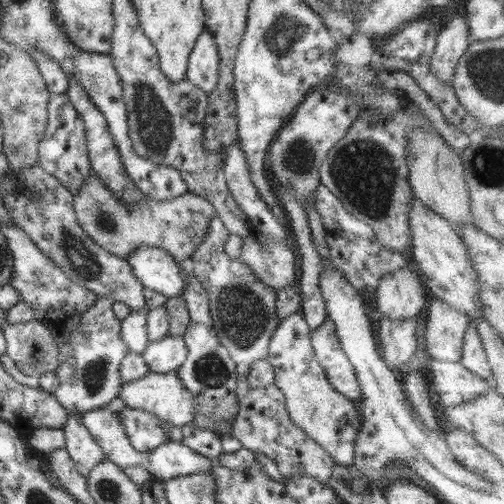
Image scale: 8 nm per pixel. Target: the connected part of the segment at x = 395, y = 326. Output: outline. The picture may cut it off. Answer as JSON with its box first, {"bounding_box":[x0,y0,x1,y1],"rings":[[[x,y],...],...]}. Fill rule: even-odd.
{"bounding_box":[378,315,422,369],"rings":[[[422,315],[414,318],[398,320],[389,316],[380,317],[378,338],[382,348],[382,361],[388,369],[398,368],[408,363],[417,346],[417,324],[422,321]]]}

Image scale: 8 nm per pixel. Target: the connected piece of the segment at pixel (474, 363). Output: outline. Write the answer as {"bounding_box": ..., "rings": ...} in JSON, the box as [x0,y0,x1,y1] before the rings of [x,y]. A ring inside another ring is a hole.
{"bounding_box":[460,321,491,379],"rings":[[[474,321],[469,323],[468,330],[464,335],[460,364],[482,379],[487,379],[491,376],[490,364],[488,363],[486,352],[484,351]]]}

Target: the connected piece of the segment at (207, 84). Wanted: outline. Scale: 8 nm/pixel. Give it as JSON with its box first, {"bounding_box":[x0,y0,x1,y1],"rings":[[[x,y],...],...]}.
{"bounding_box":[186,29,220,92],"rings":[[[207,29],[200,33],[189,56],[186,78],[204,92],[212,92],[218,82],[220,57],[212,33]]]}

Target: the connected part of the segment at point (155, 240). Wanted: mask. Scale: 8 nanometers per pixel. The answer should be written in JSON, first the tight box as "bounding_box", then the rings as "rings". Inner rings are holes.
{"bounding_box":[73,173,217,263],"rings":[[[93,173],[73,195],[73,209],[82,230],[110,254],[125,260],[137,248],[155,246],[169,252],[178,263],[191,258],[204,240],[211,218],[217,216],[215,206],[209,200],[196,196],[191,191],[166,200],[150,200],[143,196],[139,204],[137,202],[128,206],[114,196],[99,176]]]}

